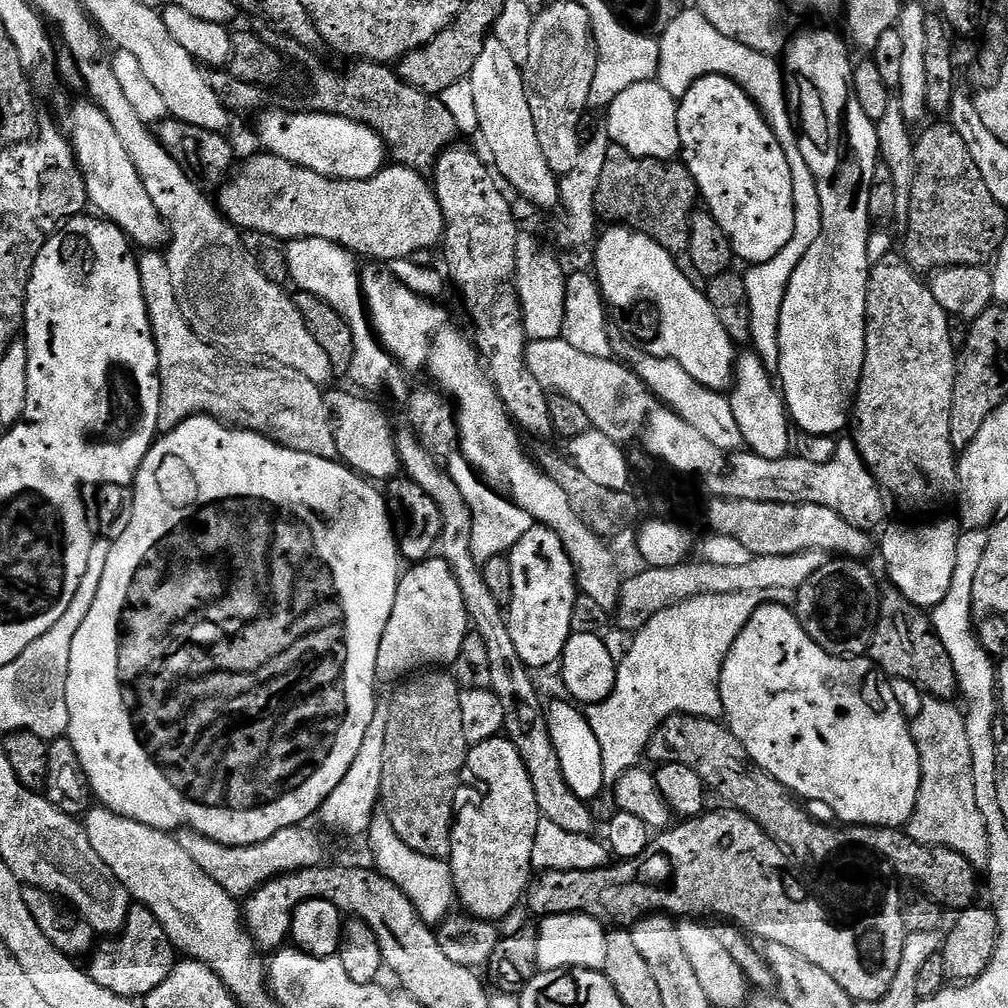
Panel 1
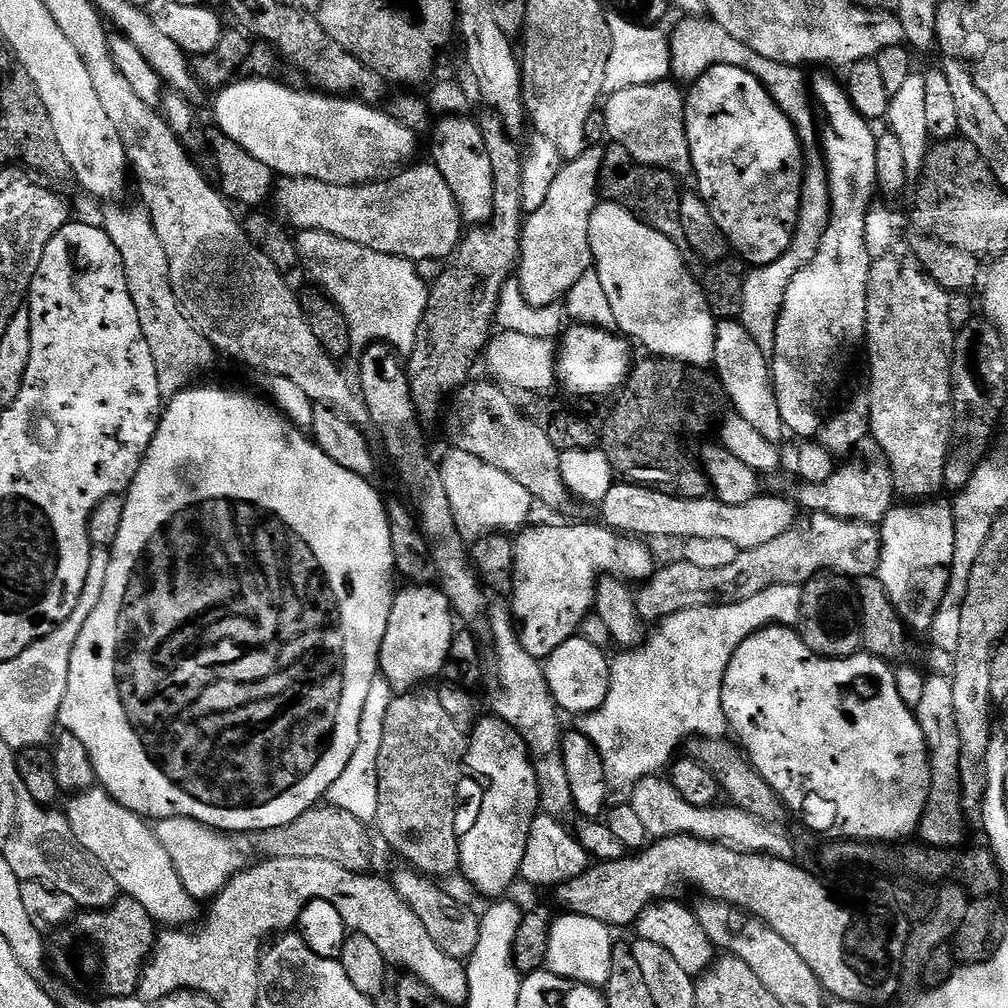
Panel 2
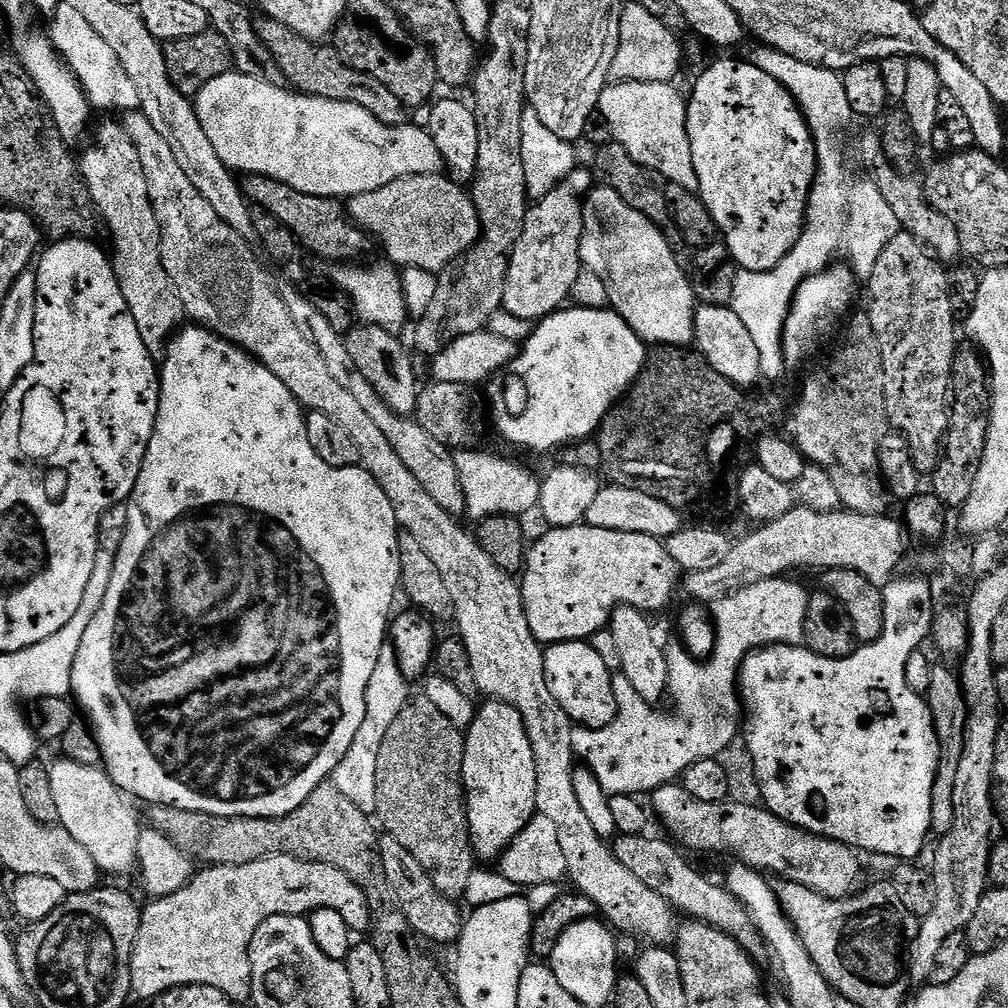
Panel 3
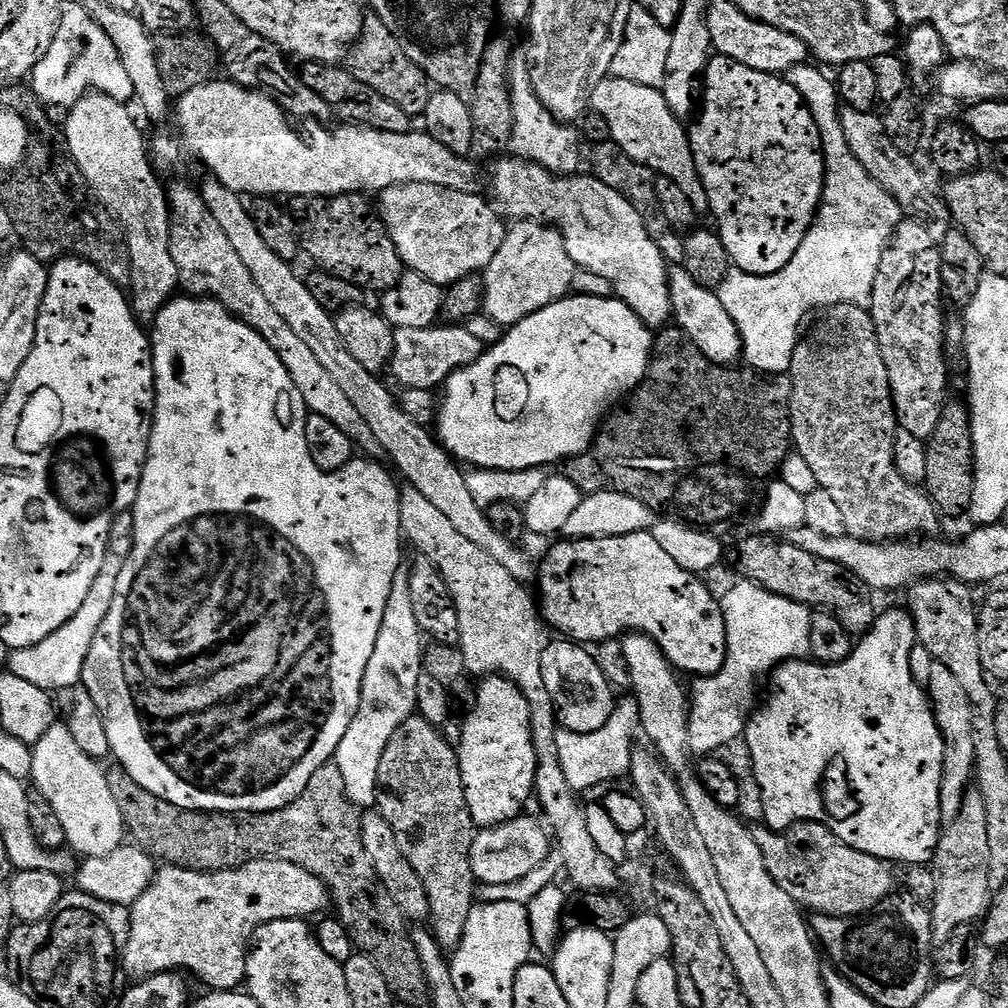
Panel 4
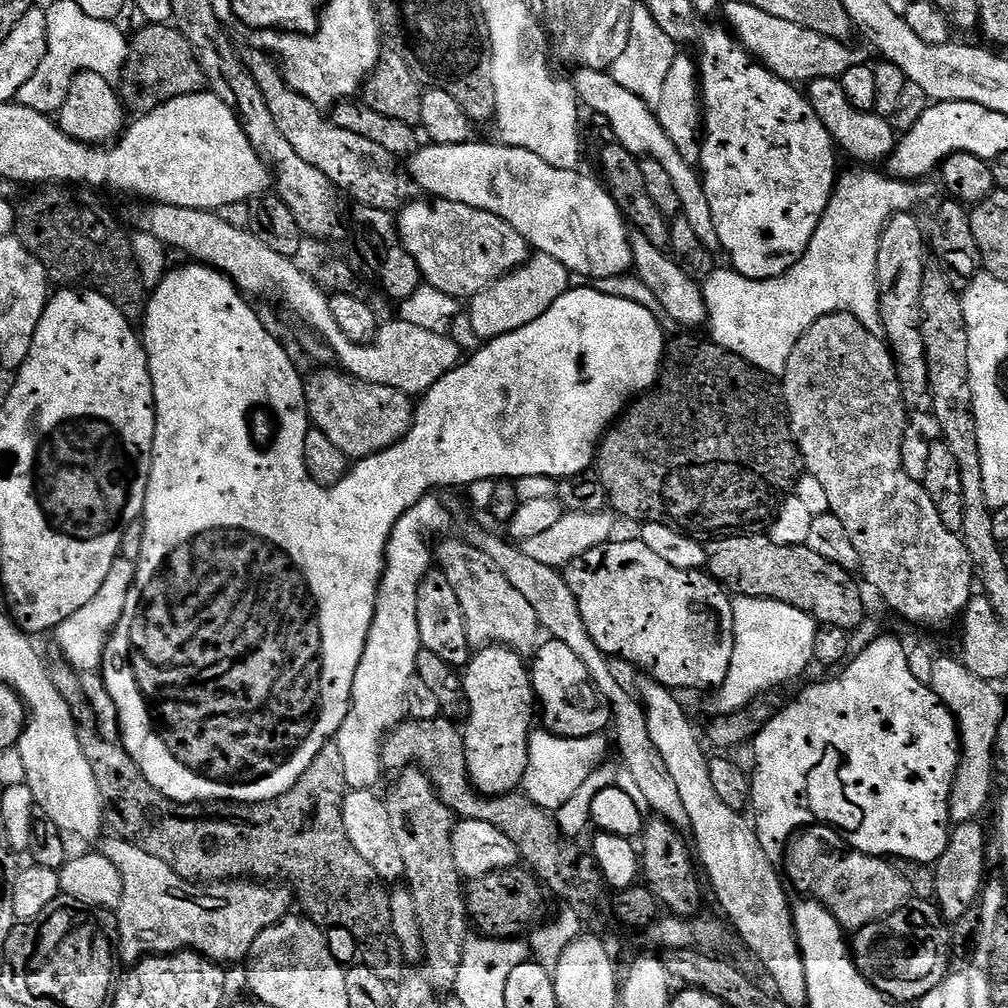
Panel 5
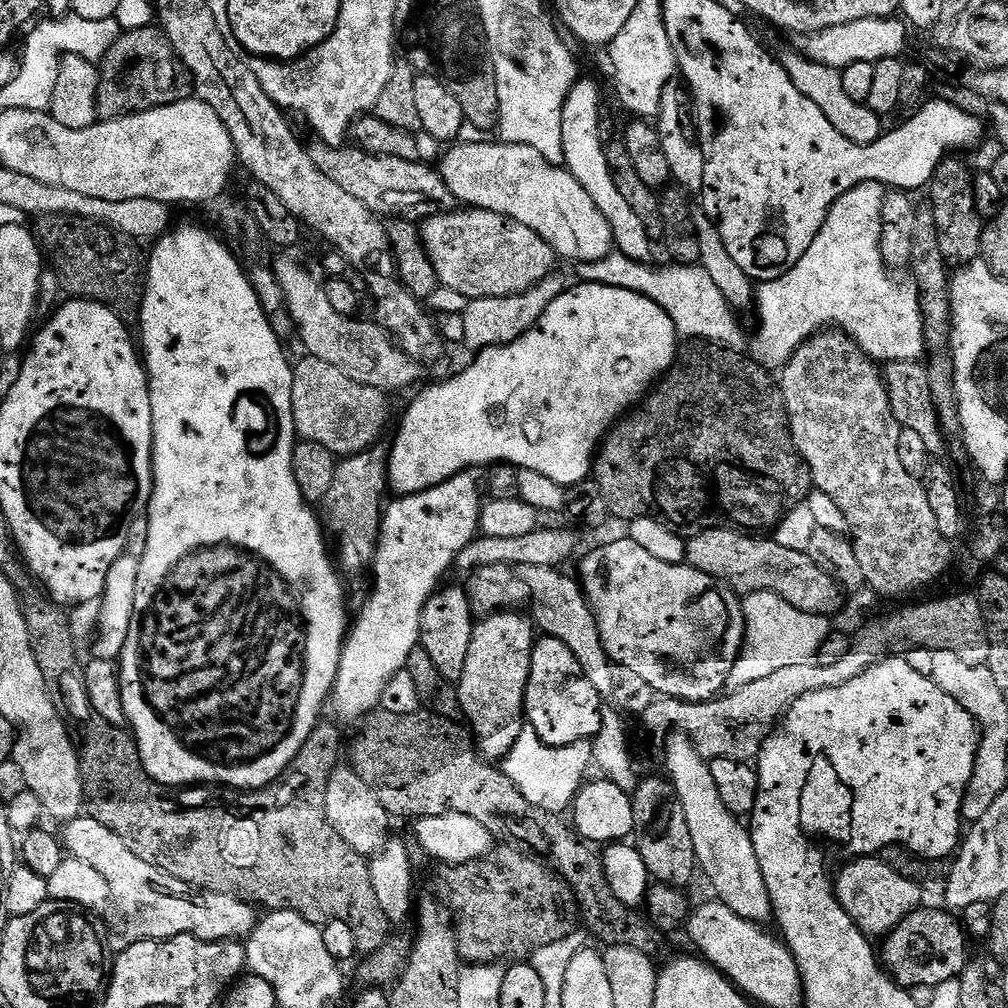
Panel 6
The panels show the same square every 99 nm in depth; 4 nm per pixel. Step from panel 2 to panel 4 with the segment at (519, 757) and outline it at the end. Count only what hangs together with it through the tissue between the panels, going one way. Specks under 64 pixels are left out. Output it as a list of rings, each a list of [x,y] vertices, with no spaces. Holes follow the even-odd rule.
[[[486,676],[476,684],[476,703],[467,716],[460,744],[458,740],[466,806],[477,829],[493,828],[515,820],[534,796],[536,747],[532,741],[530,706],[505,676]]]

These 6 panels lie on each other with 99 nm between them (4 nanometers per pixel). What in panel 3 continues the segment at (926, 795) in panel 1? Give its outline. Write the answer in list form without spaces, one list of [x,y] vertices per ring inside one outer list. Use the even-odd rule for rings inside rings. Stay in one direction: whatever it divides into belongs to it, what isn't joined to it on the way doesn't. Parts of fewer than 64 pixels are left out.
[[[940,666],[933,667],[930,674],[930,690],[926,699],[934,722],[936,737],[940,743],[940,768],[936,772],[930,818],[932,819],[932,832],[937,837],[941,837],[946,834],[946,830],[950,830],[950,826],[954,826],[954,774],[958,770],[958,758],[962,758],[964,749],[968,707],[964,701],[964,691],[960,685],[959,675],[953,669],[951,672],[950,669],[940,668]]]

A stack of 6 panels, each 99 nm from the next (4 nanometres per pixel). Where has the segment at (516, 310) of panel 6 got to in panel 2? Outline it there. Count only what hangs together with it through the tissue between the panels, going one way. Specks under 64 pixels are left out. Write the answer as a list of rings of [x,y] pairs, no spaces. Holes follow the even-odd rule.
[[[585,147],[578,158],[561,163],[558,178],[538,210],[527,213],[520,234],[518,279],[530,306],[560,304],[578,278],[593,267],[590,218],[598,203],[604,148]]]

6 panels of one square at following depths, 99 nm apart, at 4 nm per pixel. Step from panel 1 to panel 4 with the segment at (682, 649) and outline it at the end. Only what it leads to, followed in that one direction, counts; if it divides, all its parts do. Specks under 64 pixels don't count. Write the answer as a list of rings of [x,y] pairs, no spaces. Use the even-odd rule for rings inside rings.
[[[741,579],[739,583],[720,600],[726,622],[726,662],[718,674],[701,676],[690,688],[688,747],[693,753],[716,754],[719,748],[739,741],[757,703],[756,679],[767,677],[785,660],[809,655],[810,609],[790,602],[790,598],[770,594],[751,580]],[[626,696],[619,699],[616,708],[612,711],[610,721],[606,722],[602,730],[592,731],[590,734],[578,734],[568,729],[559,729],[556,733],[559,762],[562,764],[566,782],[575,792],[590,790],[595,784],[603,780],[616,780],[629,773],[630,762],[634,750],[634,738],[639,737],[640,708],[635,697]]]

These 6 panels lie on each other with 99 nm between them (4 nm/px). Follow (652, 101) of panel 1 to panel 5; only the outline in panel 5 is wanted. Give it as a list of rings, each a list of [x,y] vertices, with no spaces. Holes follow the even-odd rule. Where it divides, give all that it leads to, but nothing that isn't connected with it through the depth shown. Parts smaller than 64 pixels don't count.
[[[598,68],[575,69],[576,76],[571,77],[572,86],[576,89],[577,101],[585,109],[602,114],[614,126],[616,135],[615,143],[630,150],[638,158],[649,158],[656,162],[662,162],[666,174],[678,189],[678,198],[682,198],[680,207],[682,218],[694,226],[694,234],[698,234],[698,240],[702,246],[706,246],[714,254],[721,251],[718,230],[714,226],[714,214],[710,210],[710,202],[706,202],[706,190],[701,173],[682,154],[678,154],[678,146],[666,136],[666,130],[662,128],[654,108],[643,100],[638,94],[631,93],[618,82],[607,71]]]

